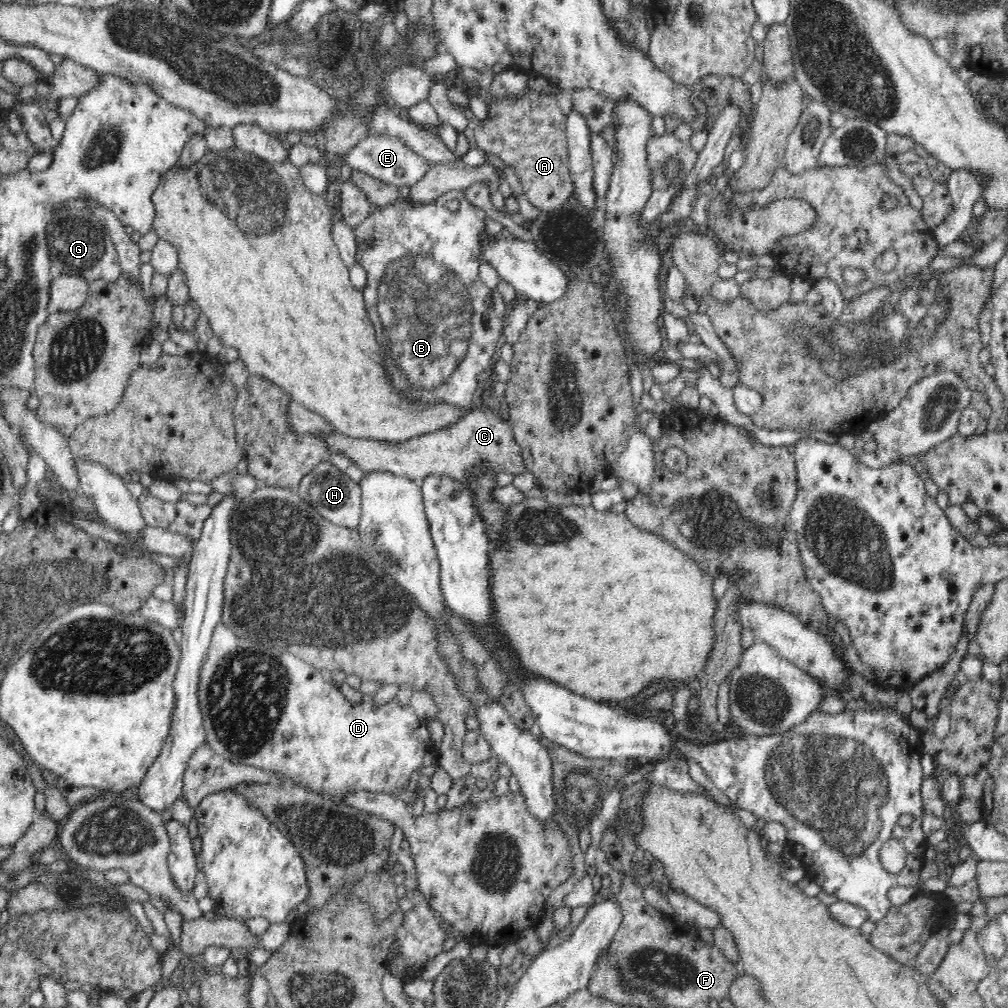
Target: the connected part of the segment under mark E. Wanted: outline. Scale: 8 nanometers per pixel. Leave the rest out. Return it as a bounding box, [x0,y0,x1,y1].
[287,134,431,187]

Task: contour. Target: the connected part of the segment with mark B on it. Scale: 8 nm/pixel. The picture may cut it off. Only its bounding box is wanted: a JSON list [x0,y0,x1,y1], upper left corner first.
[354,189,508,410]

